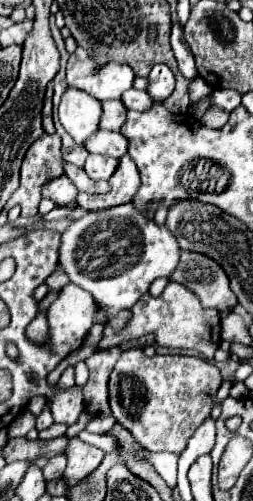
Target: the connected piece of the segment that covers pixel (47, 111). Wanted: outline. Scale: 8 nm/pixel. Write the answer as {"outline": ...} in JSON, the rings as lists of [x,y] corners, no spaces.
{"outline":[[[49,86],[47,96],[45,96],[45,106],[43,106],[43,130],[47,134],[55,134],[55,126],[53,126],[53,120],[51,120],[51,96],[53,96],[53,90]]]}

